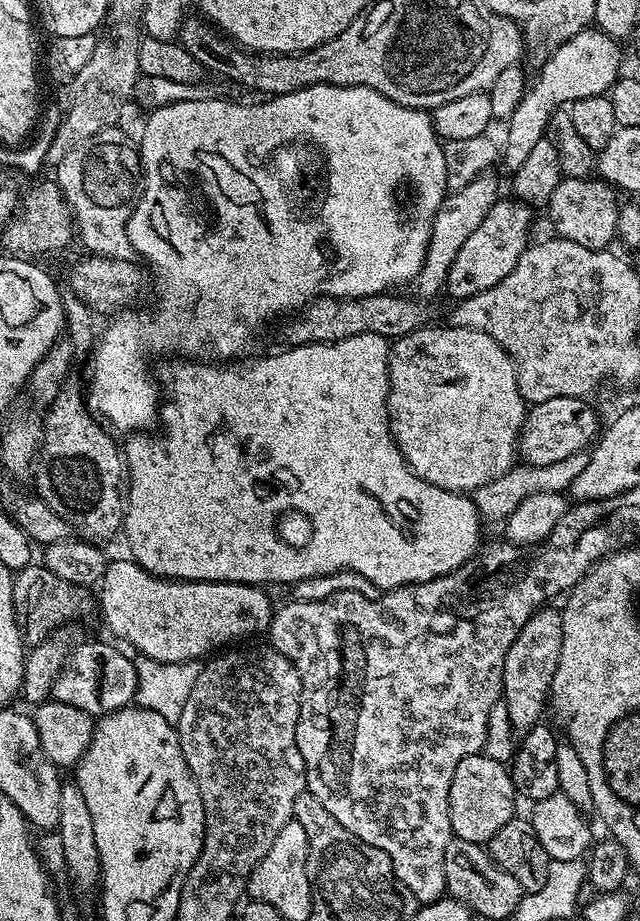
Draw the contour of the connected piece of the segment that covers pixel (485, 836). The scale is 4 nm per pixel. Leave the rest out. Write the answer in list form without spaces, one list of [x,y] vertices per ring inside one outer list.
[[[477,754],[474,756],[467,756],[462,758],[462,762],[458,762],[458,770],[454,770],[454,782],[450,782],[450,822],[452,823],[453,837],[458,839],[465,839],[466,842],[472,842],[480,845],[487,845],[490,838],[494,838],[494,834],[498,834],[498,830],[502,830],[502,826],[506,826],[506,822],[510,822],[517,815],[516,803],[518,797],[516,795],[516,788],[512,784],[512,773],[507,767],[504,768],[489,754]]]

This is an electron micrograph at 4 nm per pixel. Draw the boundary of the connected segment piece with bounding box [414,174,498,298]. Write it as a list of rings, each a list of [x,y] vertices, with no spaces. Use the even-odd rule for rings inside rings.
[[[492,174],[478,176],[468,185],[445,195],[438,214],[432,220],[432,233],[430,234],[424,265],[414,281],[414,287],[421,292],[417,292],[421,297],[429,298],[428,296],[432,296],[436,291],[441,291],[444,288],[448,271],[454,262],[454,257],[458,254],[458,250],[462,250],[466,238],[470,238],[470,234],[474,234],[474,230],[478,230],[482,218],[486,218],[486,214],[490,214],[490,210],[496,205],[497,199],[496,180]]]

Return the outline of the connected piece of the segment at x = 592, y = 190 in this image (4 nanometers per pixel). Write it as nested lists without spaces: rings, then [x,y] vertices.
[[[564,176],[558,182],[546,205],[548,216],[556,227],[555,235],[562,240],[578,242],[578,246],[604,250],[616,240],[616,226],[621,205],[616,204],[617,189],[599,178]]]

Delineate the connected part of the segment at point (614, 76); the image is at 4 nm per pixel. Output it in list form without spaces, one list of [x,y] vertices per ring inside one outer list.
[[[589,26],[584,31],[574,34],[562,46],[558,46],[552,55],[539,67],[540,77],[531,83],[528,92],[518,102],[518,110],[506,121],[508,137],[504,140],[504,160],[509,169],[522,166],[529,157],[530,150],[538,140],[546,136],[550,128],[553,112],[561,106],[571,105],[578,98],[603,96],[616,83],[621,75],[621,45],[605,32]]]

